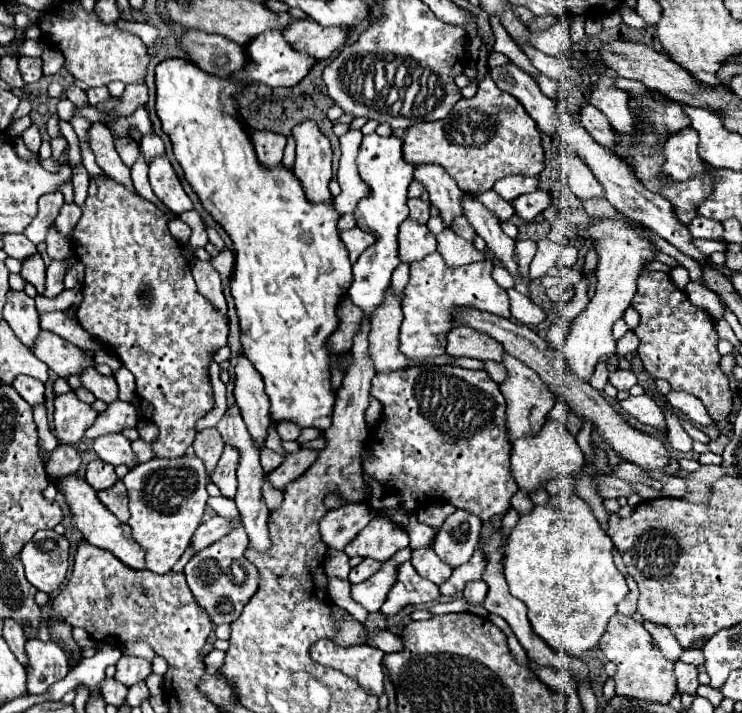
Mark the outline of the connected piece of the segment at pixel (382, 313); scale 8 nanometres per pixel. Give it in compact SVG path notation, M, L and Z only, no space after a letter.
M392 286L384 292L384 302L372 314L372 330L370 330L370 354L376 372L400 370L408 366L406 356L400 352L398 328L402 322L400 298L392 292Z

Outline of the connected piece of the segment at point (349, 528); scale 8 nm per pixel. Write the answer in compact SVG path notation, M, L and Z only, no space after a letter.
M366 502L362 504L346 504L338 510L330 510L322 522L320 532L322 540L328 544L328 548L344 550L344 546L376 516L374 508Z

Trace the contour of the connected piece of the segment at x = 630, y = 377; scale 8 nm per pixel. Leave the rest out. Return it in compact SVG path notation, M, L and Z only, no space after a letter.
M614 370L610 372L610 384L614 384L618 390L630 390L636 384L636 374L632 370Z

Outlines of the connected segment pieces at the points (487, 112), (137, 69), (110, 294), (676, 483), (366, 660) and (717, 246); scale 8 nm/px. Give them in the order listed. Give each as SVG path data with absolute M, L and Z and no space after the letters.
M488 68L476 96L456 102L444 120L420 122L406 130L404 158L414 166L420 162L440 162L460 190L470 194L490 190L504 176L538 176L544 168L544 150L536 122L512 94L502 92L492 82Z
M82 6L72 8L72 18L63 18L56 9L47 13L44 21L39 25L42 38L48 40L50 46L56 46L64 54L64 68L76 80L86 82L90 88L106 86L108 82L120 80L124 84L140 84L146 82L146 68L150 62L148 50L144 42L126 30L120 30L116 22L102 22L98 14L86 12Z
M102 174L90 178L88 198L72 238L78 258L86 264L86 278L82 284L84 300L76 312L80 326L118 356L136 378L136 394L154 406L152 422L160 430L156 444L152 444L154 456L184 456L196 436L194 424L214 408L208 366L212 364L214 352L226 346L228 318L198 292L190 274L190 264L182 258L182 248L166 226L164 212L136 192L130 192L126 186L120 186L110 176Z
M670 478L670 480L662 486L662 494L664 494L664 496L682 498L684 492L686 492L686 482L684 482L682 478Z
M320 640L316 646L312 646L312 658L324 666L332 666L344 674L350 674L350 678L356 678L360 682L360 686L366 686L366 690L372 690L372 694L382 696L382 650L374 646L342 648L334 642Z
M696 240L696 246L700 246L700 250L704 250L706 256L710 256L712 252L726 252L726 244L718 242L718 240Z

